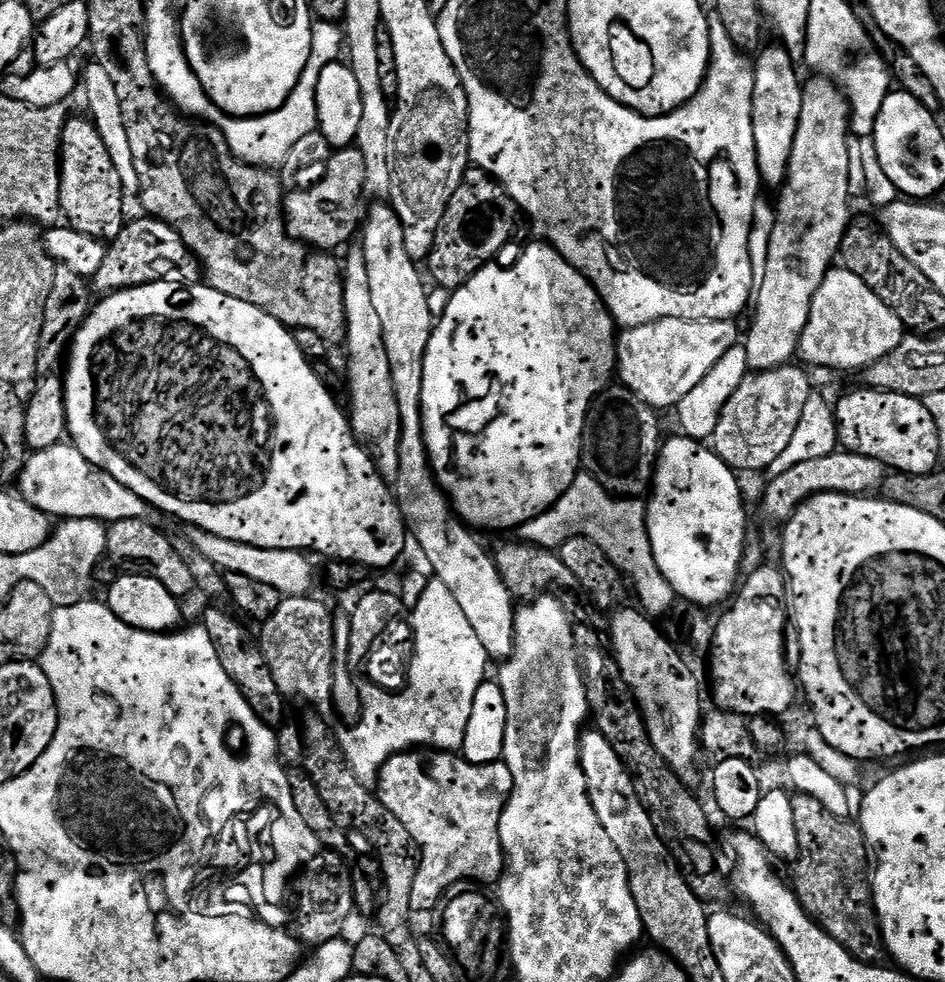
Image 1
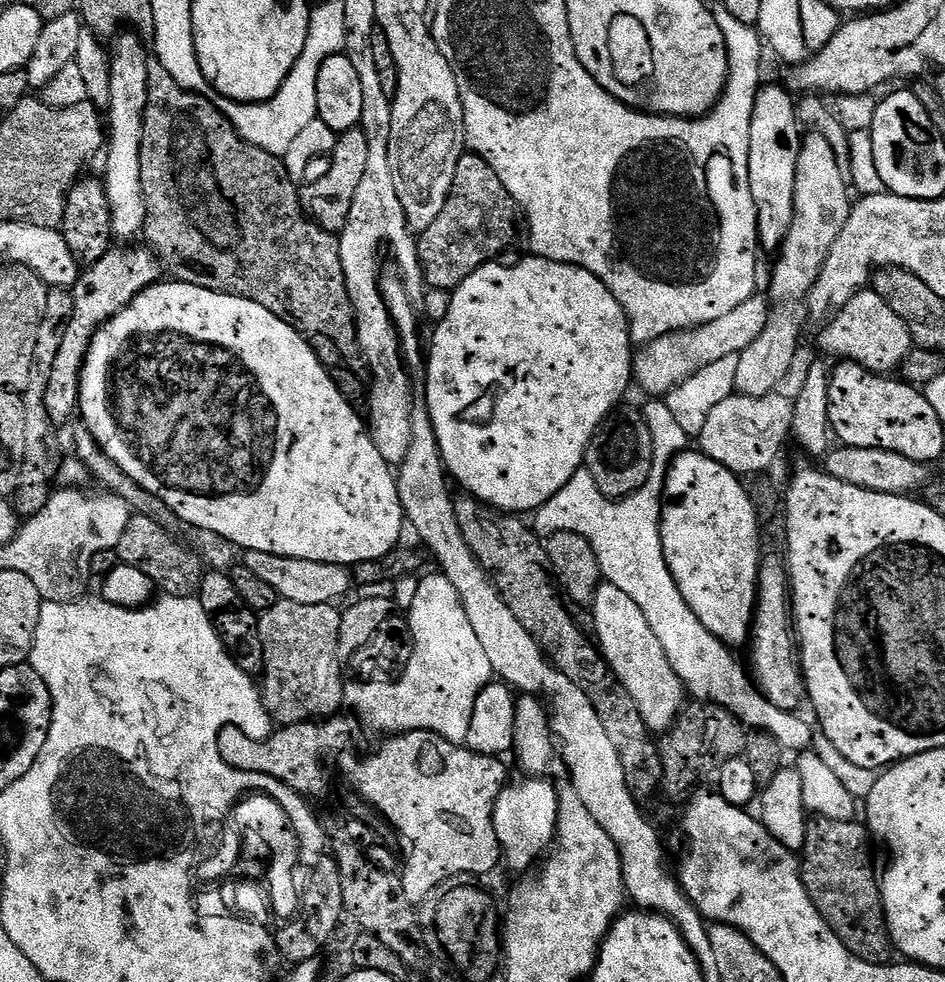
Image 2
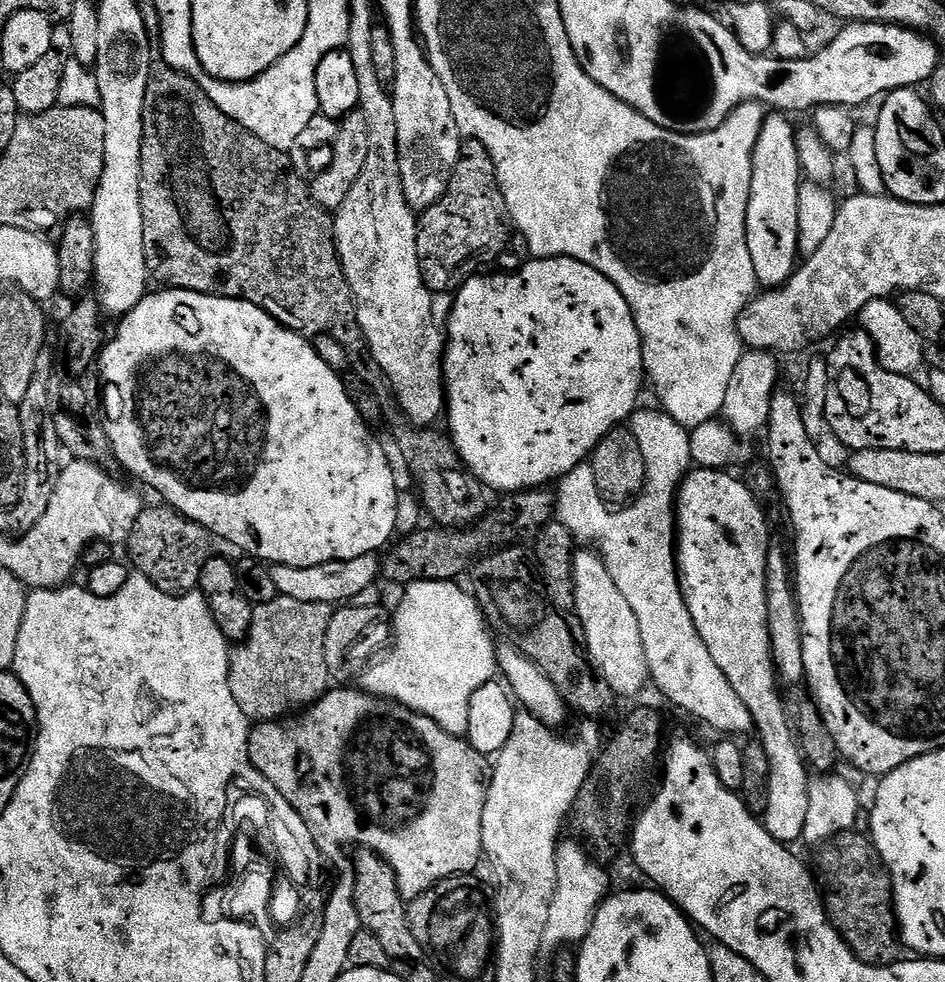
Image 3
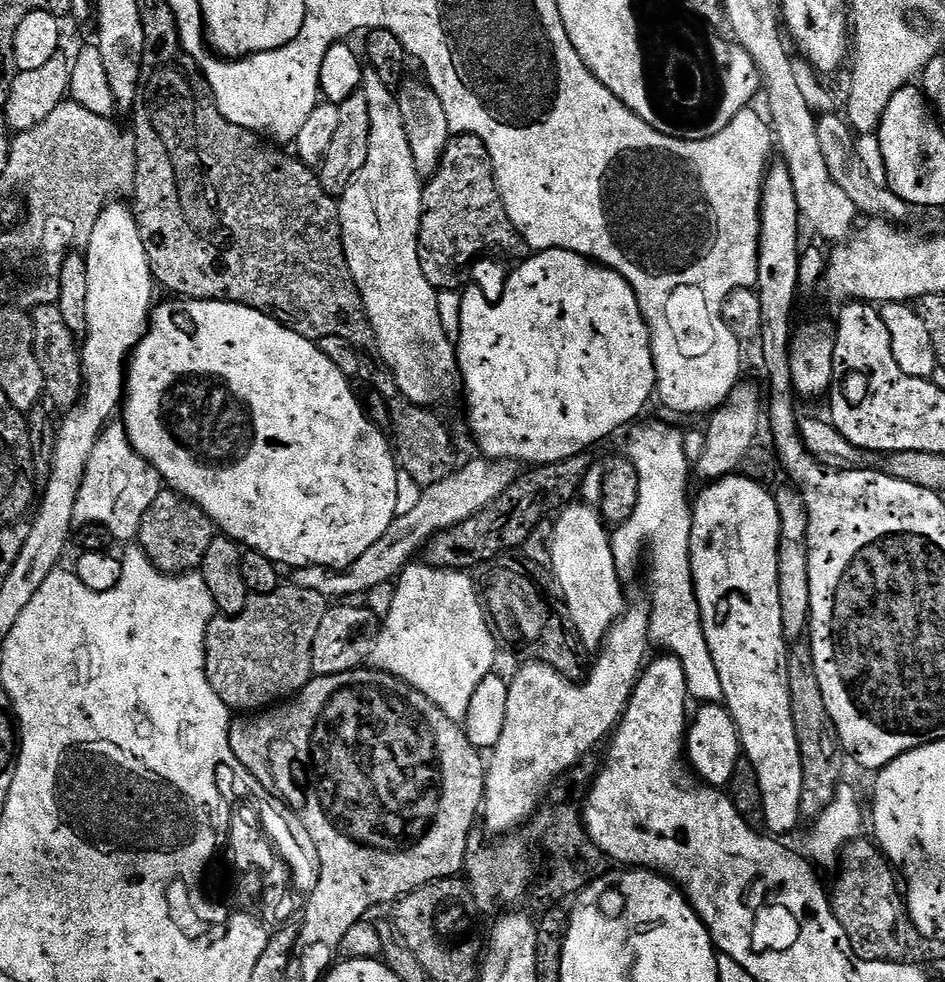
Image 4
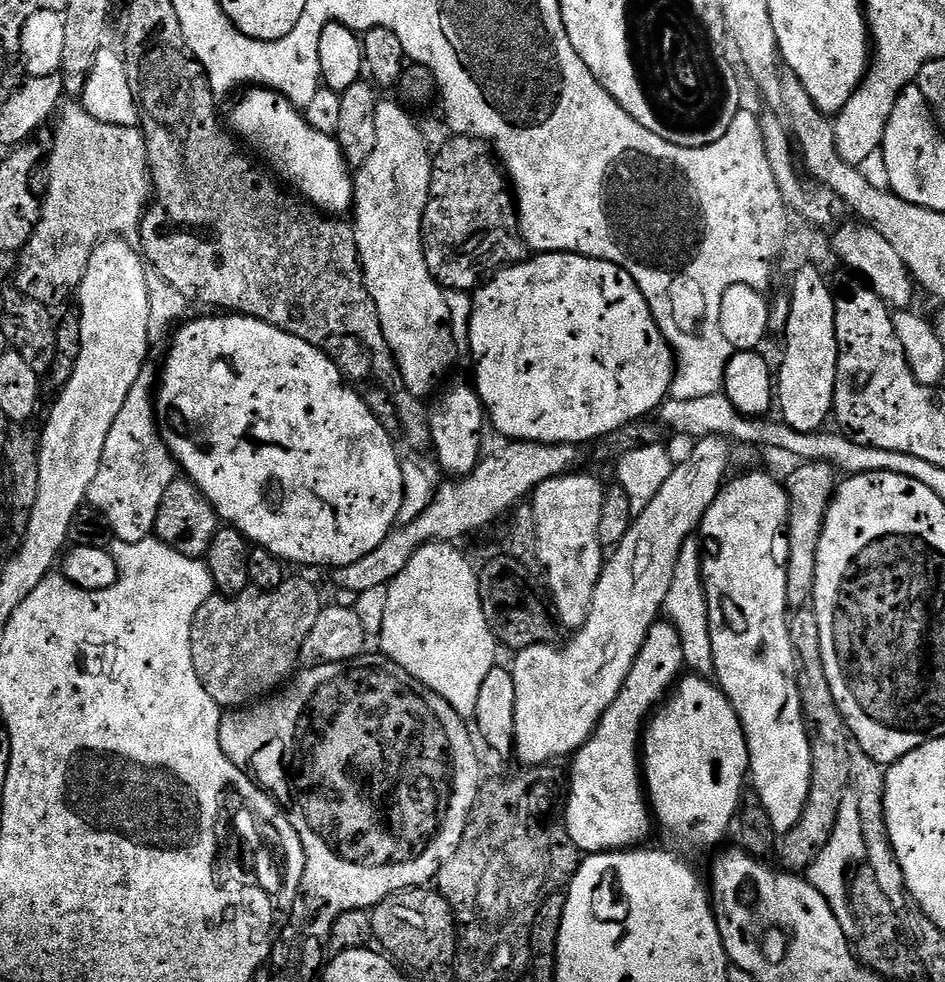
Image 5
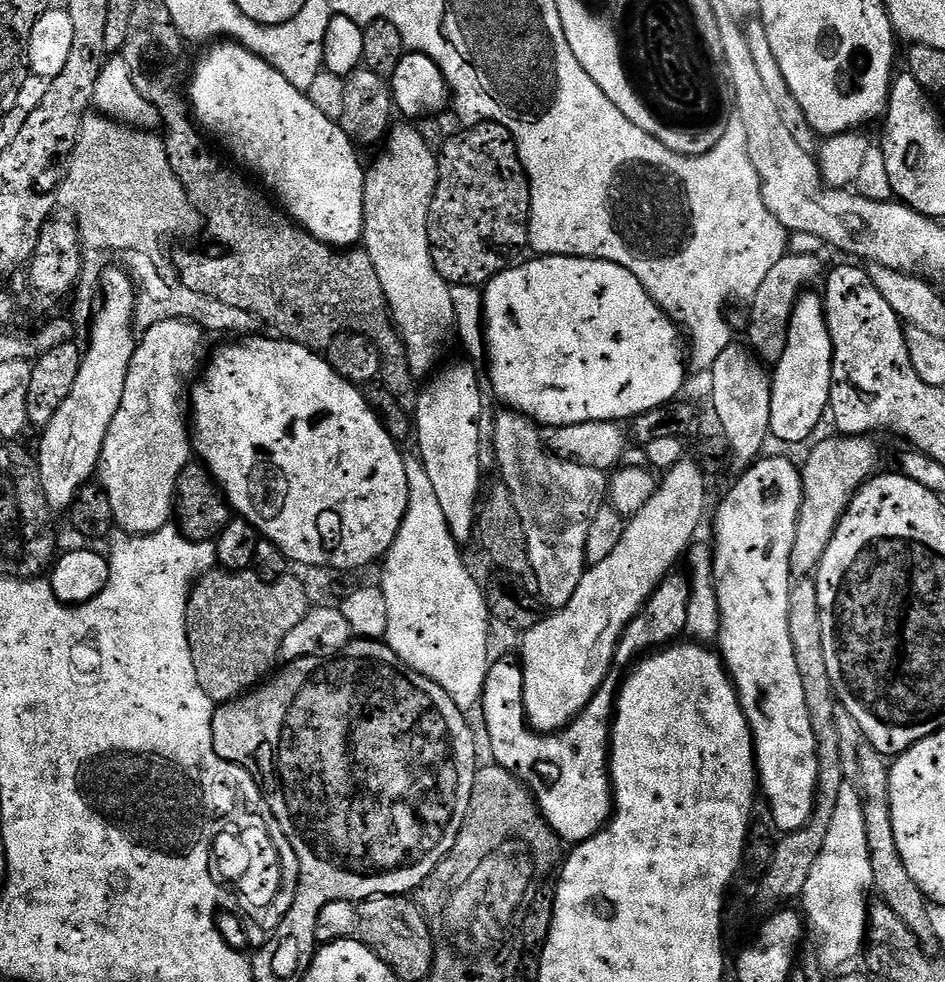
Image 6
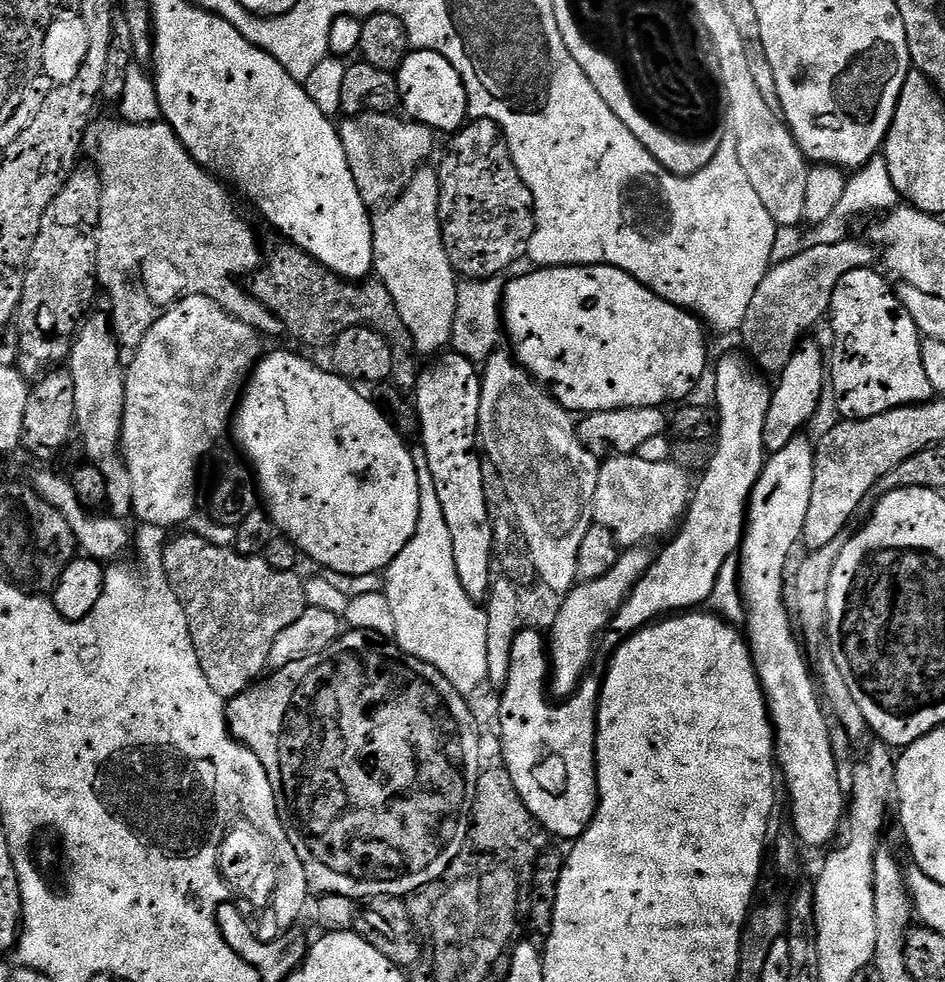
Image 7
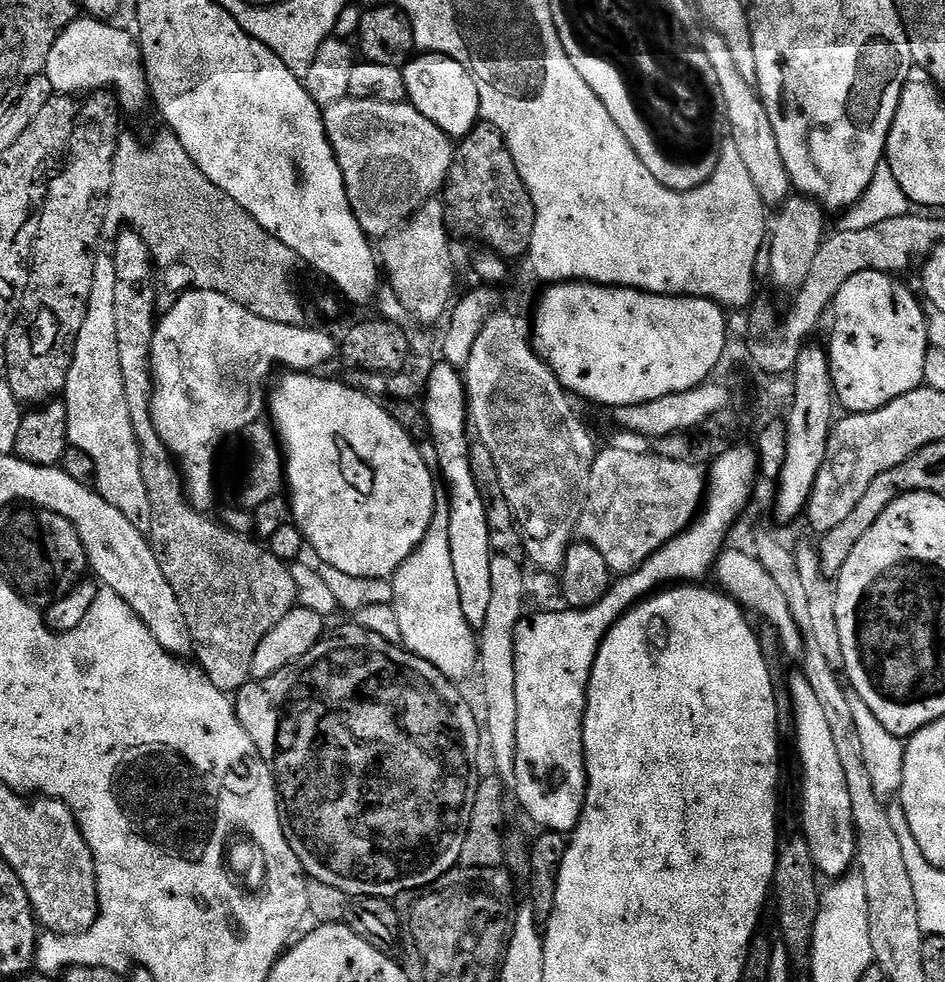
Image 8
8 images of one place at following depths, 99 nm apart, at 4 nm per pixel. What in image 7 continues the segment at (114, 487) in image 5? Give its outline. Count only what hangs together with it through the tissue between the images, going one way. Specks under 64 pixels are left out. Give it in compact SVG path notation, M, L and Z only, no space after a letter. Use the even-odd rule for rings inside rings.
M185 295L159 314L161 316L155 317L142 344L131 353L129 360L132 361L126 364L120 454L130 474L134 494L132 516L138 518L140 524L171 530L175 524L184 524L195 514L196 475L200 472L200 459L213 451L211 448L215 446L216 439L227 428L229 431L230 413L237 403L238 389L253 365L265 355L266 340L209 296Z

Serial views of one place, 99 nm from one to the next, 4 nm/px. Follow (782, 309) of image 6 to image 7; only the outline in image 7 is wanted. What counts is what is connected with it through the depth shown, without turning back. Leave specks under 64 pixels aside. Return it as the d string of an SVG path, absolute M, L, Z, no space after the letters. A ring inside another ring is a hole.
M849 238L826 246L809 246L781 264L772 264L762 278L762 286L754 290L754 298L746 310L739 335L744 336L743 351L761 373L778 374L790 362L802 339L820 319L829 315L832 295L842 278L850 270L872 268L878 252L863 239Z

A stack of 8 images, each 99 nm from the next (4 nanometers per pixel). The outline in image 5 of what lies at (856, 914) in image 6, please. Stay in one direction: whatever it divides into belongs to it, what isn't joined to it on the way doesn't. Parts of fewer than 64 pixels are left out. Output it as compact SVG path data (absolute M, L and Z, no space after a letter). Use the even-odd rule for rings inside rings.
M851 790L842 798L842 810L838 810L838 822L834 822L834 830L826 842L826 846L818 854L818 858L806 869L806 879L809 884L826 898L830 910L834 910L834 918L838 918L838 926L849 934L856 932L856 916L852 912L850 899L850 875L848 871L864 860L864 835L862 821L858 815L858 801Z

